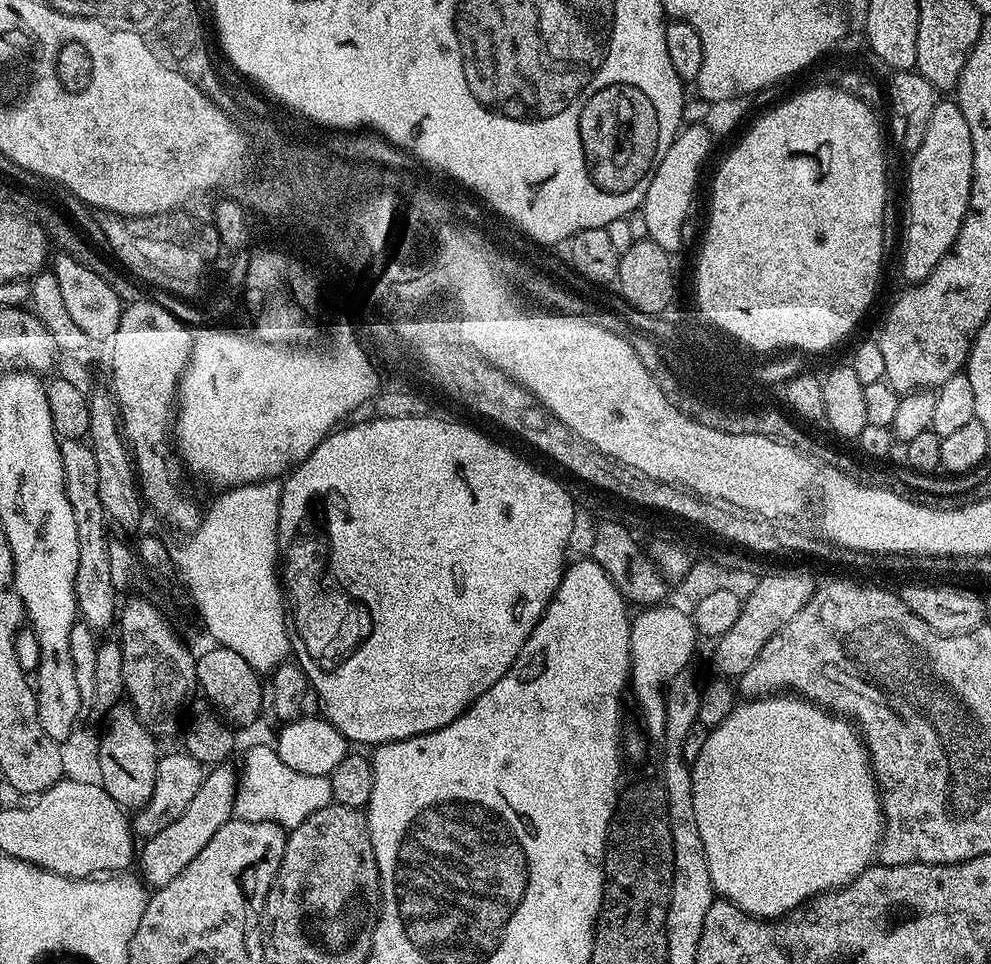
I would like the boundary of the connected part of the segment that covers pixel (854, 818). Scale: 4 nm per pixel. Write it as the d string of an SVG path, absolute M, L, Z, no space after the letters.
M773 694L763 698L748 698L737 703L729 716L716 728L709 731L706 744L699 751L698 758L690 764L692 769L692 785L694 786L694 818L698 818L698 831L702 834L702 846L706 846L706 862L710 866L710 878L712 887L717 897L728 900L736 908L742 909L747 916L755 916L761 920L775 920L783 918L789 912L797 911L801 906L807 905L812 897L819 896L822 892L831 892L833 888L842 888L845 884L855 880L858 874L862 874L877 859L880 839L884 837L884 805L880 795L880 789L876 787L876 776L872 773L872 761L865 748L863 739L855 727L844 717L836 715L835 712L828 711L827 708L820 707L810 700L805 700L803 696L795 694Z

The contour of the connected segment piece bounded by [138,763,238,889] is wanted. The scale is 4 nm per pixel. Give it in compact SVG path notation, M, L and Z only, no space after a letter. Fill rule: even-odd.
M231 763L215 765L205 775L202 786L198 786L198 794L194 794L190 806L186 806L186 810L182 810L182 814L174 818L170 826L166 826L166 830L158 830L158 834L149 836L143 841L144 849L141 847L138 852L138 866L140 862L139 875L145 885L157 889L174 882L174 878L178 878L178 874L182 874L182 870L186 870L186 866L190 866L190 862L194 862L194 858L202 854L202 846L206 846L206 842L210 842L210 838L214 838L214 834L218 834L218 830L222 830L222 826L226 826L226 822L233 819L236 810L238 772L235 767L233 769L232 767Z

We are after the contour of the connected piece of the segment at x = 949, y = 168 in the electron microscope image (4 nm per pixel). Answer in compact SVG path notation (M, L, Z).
M944 98L934 106L922 146L911 153L908 164L908 213L904 216L904 261L900 268L908 282L928 277L954 246L968 213L974 146L970 125L955 99Z

